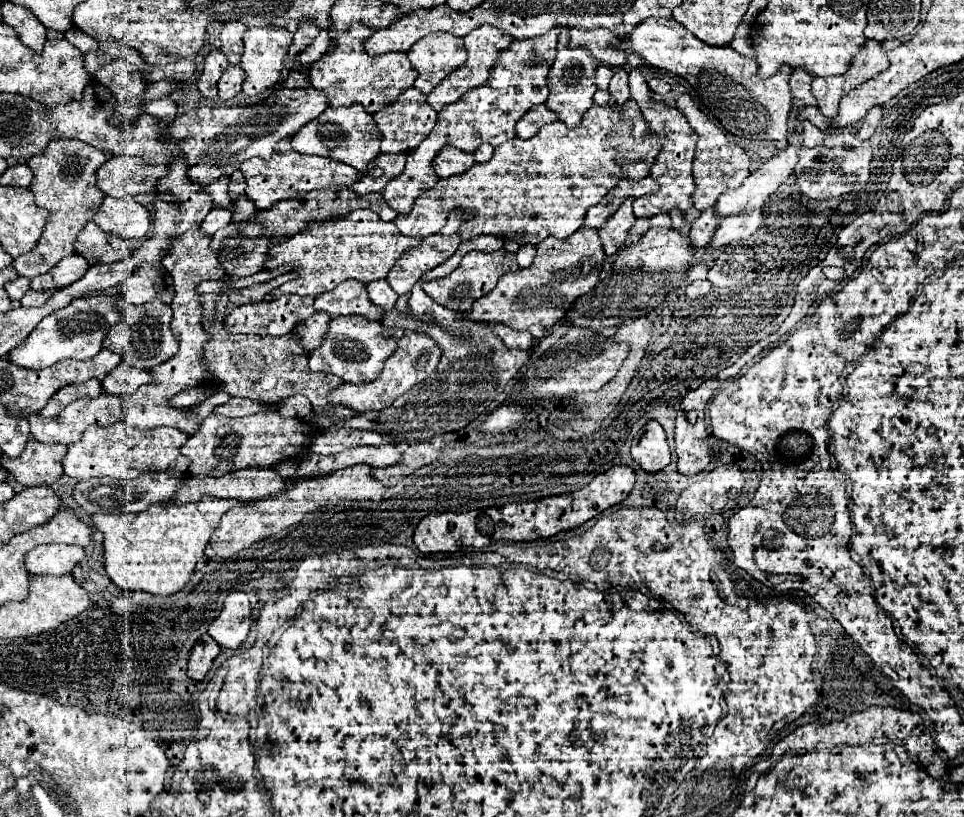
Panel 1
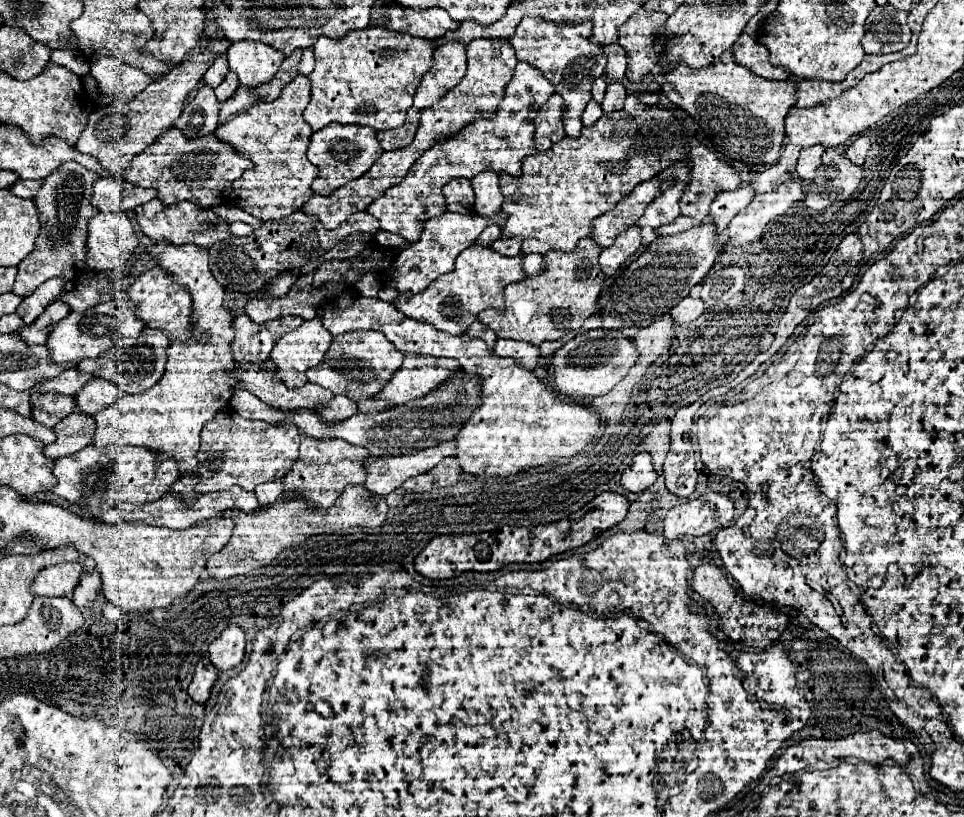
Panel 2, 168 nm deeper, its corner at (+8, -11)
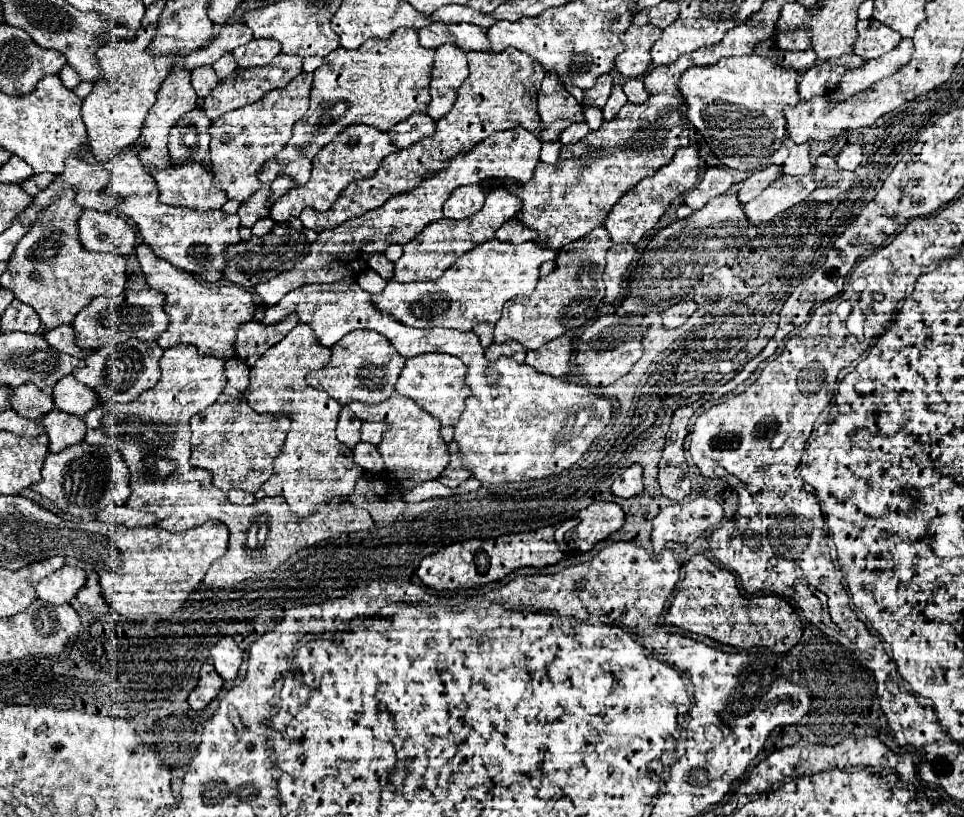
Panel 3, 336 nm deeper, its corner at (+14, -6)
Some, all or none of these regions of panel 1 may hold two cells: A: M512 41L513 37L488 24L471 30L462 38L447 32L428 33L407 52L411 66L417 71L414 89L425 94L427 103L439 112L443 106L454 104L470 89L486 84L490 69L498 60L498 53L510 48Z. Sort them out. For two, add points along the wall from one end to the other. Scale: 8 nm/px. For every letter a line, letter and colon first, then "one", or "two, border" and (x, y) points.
A: two, border (462, 38), (466, 53), (464, 63), (447, 75), (425, 95)

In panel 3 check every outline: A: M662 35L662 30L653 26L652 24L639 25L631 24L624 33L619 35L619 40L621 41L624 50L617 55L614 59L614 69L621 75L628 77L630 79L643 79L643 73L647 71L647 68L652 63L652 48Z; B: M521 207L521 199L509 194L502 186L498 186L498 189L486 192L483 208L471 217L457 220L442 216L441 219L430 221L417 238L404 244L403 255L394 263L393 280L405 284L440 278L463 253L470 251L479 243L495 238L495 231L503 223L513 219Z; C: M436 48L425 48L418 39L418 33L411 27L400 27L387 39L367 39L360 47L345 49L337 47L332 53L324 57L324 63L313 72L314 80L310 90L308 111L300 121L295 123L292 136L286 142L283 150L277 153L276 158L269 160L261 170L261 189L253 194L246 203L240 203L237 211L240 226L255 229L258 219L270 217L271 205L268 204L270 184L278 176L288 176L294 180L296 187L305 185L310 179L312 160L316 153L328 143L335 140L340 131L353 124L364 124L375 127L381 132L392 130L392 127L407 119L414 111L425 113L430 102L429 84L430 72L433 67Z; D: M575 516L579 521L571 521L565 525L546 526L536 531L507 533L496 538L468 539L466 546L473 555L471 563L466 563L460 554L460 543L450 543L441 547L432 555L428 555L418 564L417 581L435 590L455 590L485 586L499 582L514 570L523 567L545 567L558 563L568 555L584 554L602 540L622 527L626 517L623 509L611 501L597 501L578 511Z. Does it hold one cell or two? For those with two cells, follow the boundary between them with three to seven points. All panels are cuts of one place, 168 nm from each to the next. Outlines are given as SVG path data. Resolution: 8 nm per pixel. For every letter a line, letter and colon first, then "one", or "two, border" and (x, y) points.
A: one
B: one
C: one
D: one

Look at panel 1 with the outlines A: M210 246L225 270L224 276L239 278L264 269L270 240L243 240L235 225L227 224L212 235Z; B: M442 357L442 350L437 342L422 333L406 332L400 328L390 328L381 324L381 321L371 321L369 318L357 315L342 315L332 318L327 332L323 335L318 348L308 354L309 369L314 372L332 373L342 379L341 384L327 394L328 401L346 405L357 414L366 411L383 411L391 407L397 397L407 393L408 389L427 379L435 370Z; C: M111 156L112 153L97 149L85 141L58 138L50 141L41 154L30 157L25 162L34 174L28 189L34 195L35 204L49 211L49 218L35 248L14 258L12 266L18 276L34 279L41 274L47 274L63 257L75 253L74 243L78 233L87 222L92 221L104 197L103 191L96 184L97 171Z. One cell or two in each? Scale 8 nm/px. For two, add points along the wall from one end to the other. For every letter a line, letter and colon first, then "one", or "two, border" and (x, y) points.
A: one
B: two, border (406, 332), (397, 341), (397, 346), (386, 358), (376, 377), (370, 381), (342, 382)
C: one

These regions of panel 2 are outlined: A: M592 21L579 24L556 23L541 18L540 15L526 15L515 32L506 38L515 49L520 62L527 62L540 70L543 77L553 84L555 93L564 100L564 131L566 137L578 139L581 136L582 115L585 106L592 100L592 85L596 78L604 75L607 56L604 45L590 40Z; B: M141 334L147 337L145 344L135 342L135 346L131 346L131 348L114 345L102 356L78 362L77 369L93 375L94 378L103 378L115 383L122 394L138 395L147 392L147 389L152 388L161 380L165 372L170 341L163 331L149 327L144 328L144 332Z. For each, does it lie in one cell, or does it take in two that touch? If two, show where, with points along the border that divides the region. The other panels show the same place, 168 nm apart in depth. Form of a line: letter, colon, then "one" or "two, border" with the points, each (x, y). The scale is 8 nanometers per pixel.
A: one
B: one

